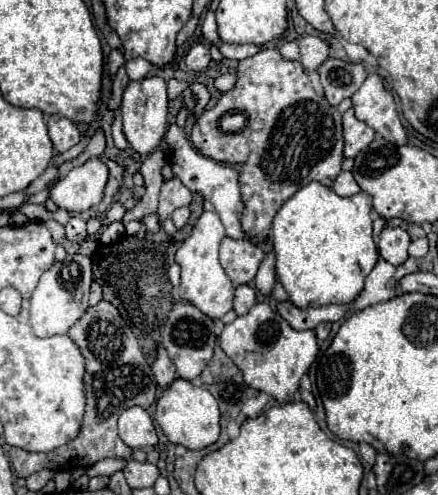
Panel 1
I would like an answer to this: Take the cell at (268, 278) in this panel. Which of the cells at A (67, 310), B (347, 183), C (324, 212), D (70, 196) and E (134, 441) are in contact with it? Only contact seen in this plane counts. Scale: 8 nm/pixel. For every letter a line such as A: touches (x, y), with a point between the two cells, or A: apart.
A: apart
B: apart
C: touches (275, 259)
D: apart
E: apart

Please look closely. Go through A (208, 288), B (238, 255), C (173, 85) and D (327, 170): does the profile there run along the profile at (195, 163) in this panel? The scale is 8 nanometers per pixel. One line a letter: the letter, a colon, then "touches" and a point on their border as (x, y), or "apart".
A: touches (220, 220)
B: touches (234, 238)
C: apart
D: touches (237, 179)

